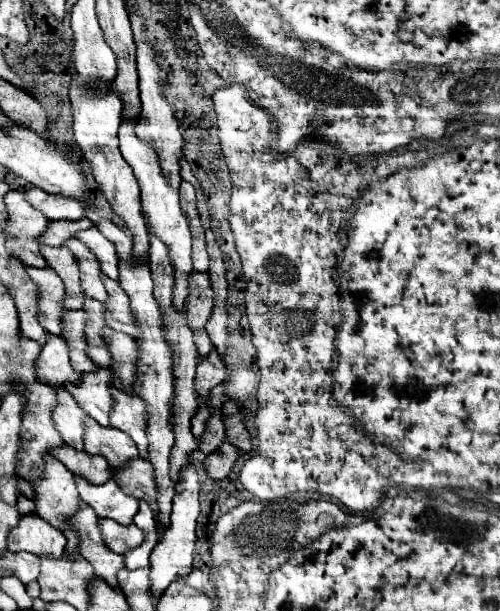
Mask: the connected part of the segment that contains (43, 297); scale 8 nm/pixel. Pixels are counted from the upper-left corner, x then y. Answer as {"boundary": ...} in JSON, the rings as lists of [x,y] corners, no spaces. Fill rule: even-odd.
{"boundary":[[[25,267],[31,275],[31,281],[39,285],[39,323],[53,335],[61,335],[61,313],[65,311],[63,301],[63,283],[53,269],[35,269]]]}

